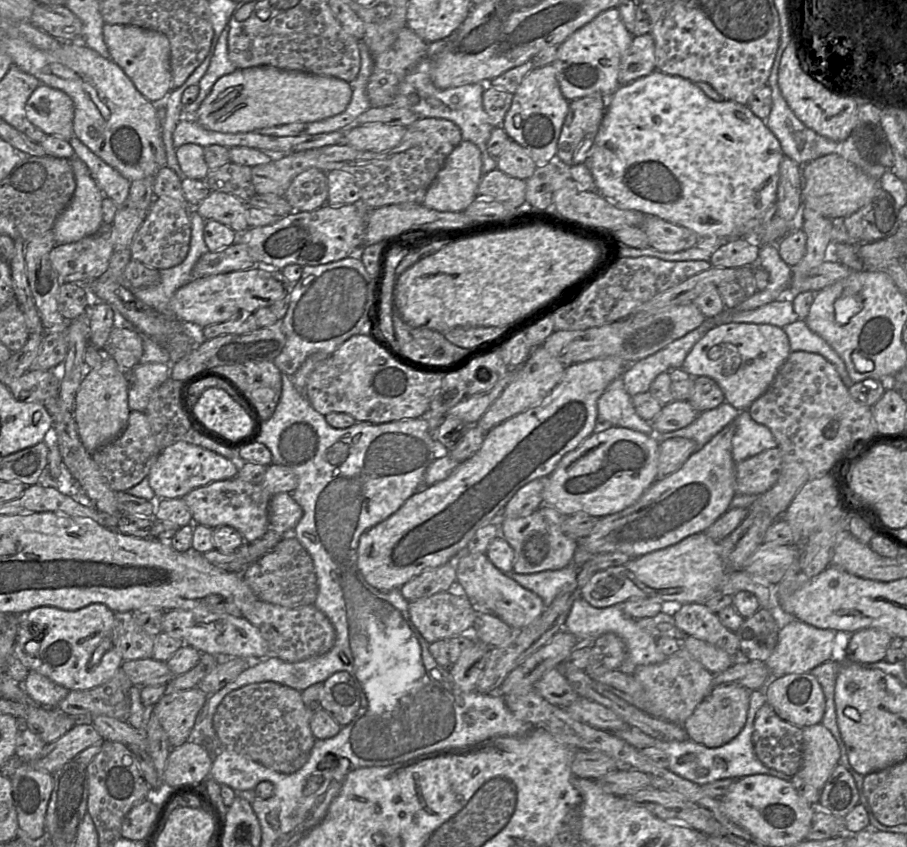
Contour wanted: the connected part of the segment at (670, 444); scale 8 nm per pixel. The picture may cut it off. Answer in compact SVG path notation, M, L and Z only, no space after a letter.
M674 437L661 442L658 450L658 479L679 470L699 449L695 441L683 437Z

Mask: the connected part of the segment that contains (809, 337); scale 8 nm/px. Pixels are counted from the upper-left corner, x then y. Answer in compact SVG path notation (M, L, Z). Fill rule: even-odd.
M798 319L782 329L788 336L792 352L805 351L823 356L834 365L847 388L854 384L842 358L822 337L809 329L805 320Z

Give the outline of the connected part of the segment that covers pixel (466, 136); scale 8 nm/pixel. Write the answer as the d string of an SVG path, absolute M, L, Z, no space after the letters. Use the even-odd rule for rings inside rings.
M450 36L433 43L428 43L427 55L400 82L392 105L407 108L417 114L419 118L441 118L454 122L460 129L463 140L473 142L480 150L482 157L483 175L497 168L497 158L493 158L487 151L487 141L493 130L490 118L483 108L482 97L487 83L474 83L447 89L437 88L430 79L430 69L434 59L450 41ZM410 94L420 97L419 103L412 105L408 99Z

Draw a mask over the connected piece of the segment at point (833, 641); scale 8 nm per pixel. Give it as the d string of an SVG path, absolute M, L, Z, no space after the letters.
M799 620L785 625L780 629L773 653L765 661L770 671L770 679L778 679L787 674L810 673L812 669L837 655L840 637L833 630L819 629Z

